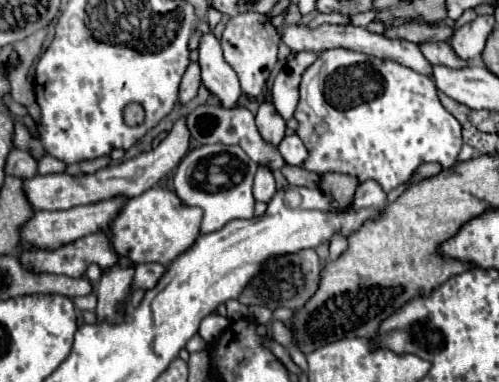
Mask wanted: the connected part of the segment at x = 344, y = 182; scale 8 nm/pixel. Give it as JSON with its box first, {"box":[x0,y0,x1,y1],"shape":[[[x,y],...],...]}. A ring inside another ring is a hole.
{"box":[319,173,355,205],"shape":[[[325,173],[321,177],[319,187],[323,187],[327,193],[331,193],[335,197],[337,203],[343,203],[343,205],[347,205],[355,193],[353,177],[341,175],[341,173]]]}

